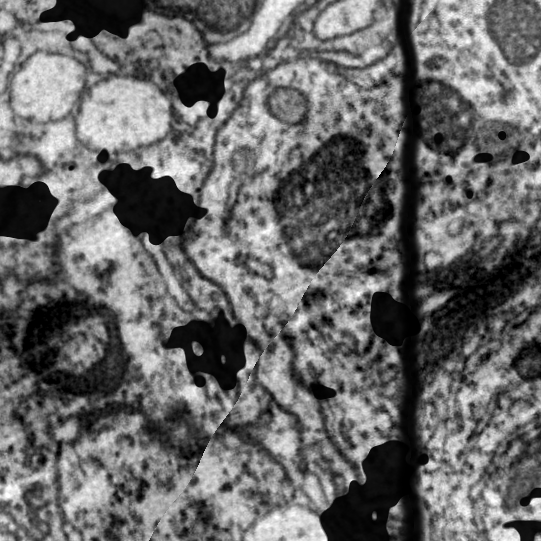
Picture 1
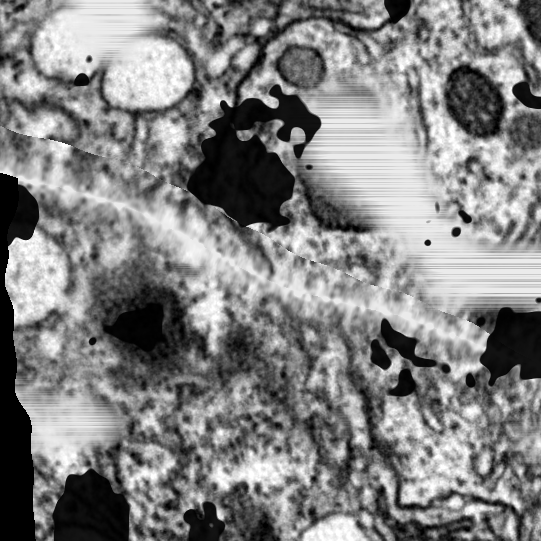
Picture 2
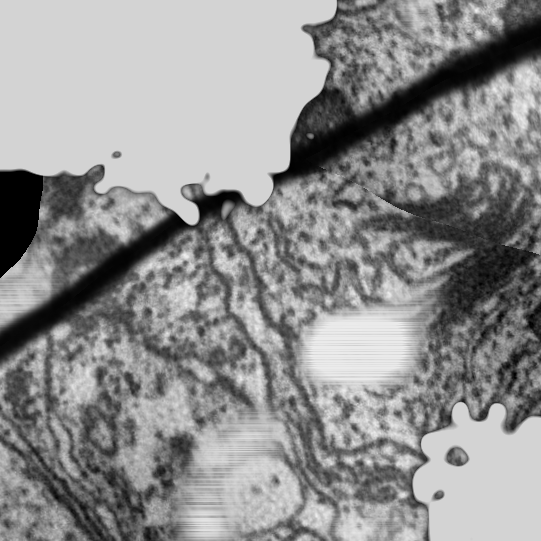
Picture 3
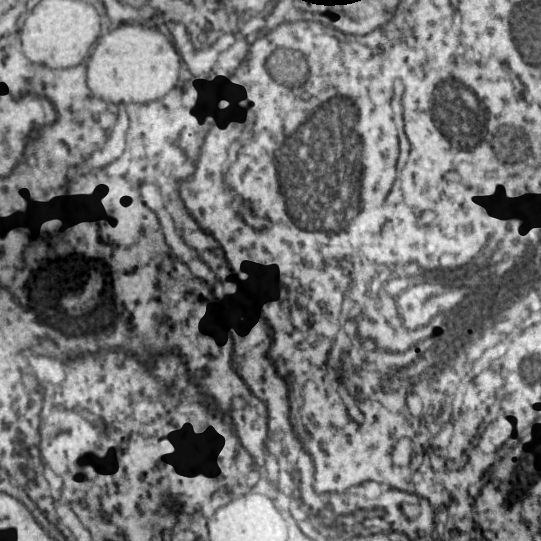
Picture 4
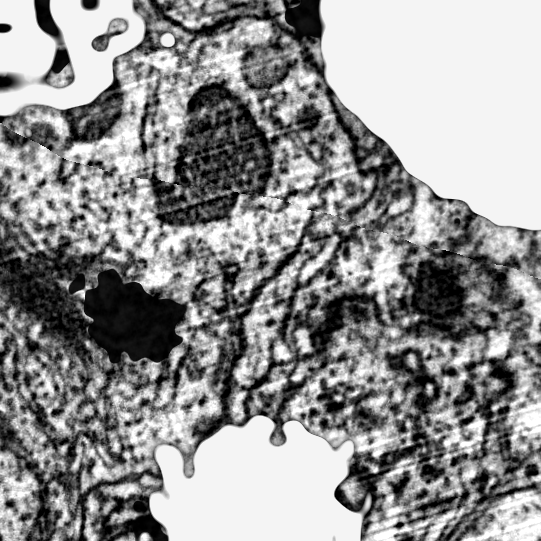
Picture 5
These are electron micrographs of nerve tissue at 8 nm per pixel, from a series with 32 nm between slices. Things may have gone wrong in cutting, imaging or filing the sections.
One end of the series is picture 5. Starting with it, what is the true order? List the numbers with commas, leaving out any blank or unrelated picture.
5, 2, 4, 1, 3

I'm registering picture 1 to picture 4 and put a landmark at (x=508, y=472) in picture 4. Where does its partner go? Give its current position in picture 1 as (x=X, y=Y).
(x=509, y=469)

